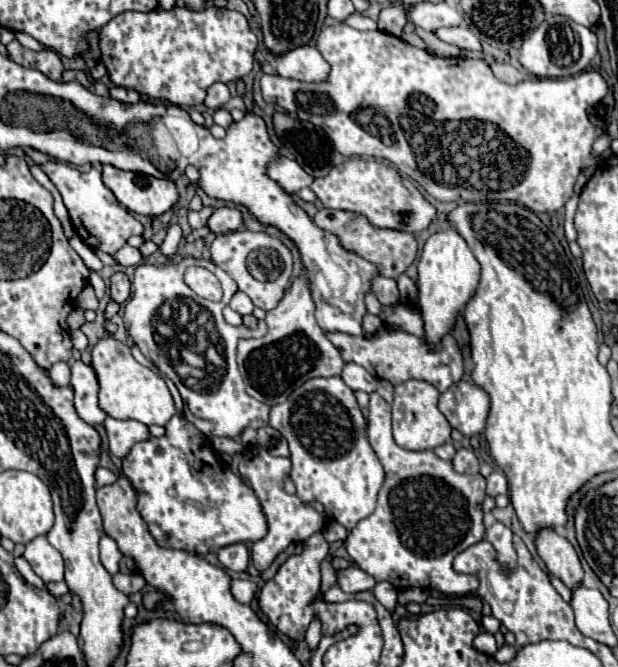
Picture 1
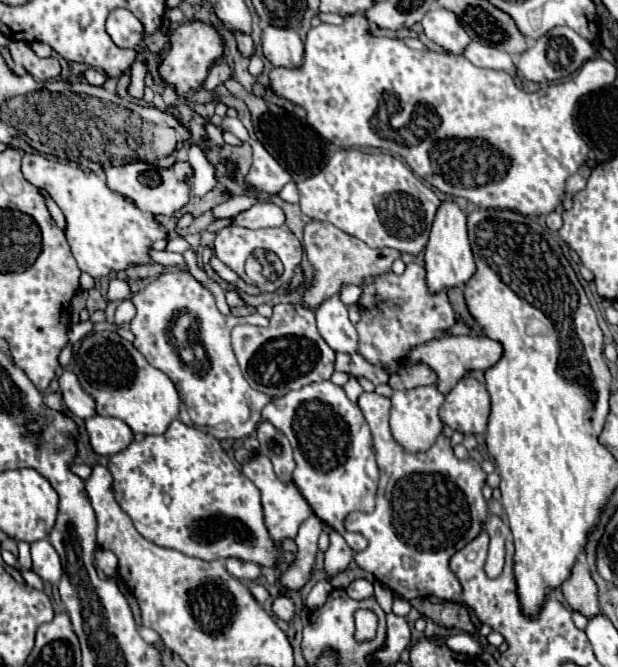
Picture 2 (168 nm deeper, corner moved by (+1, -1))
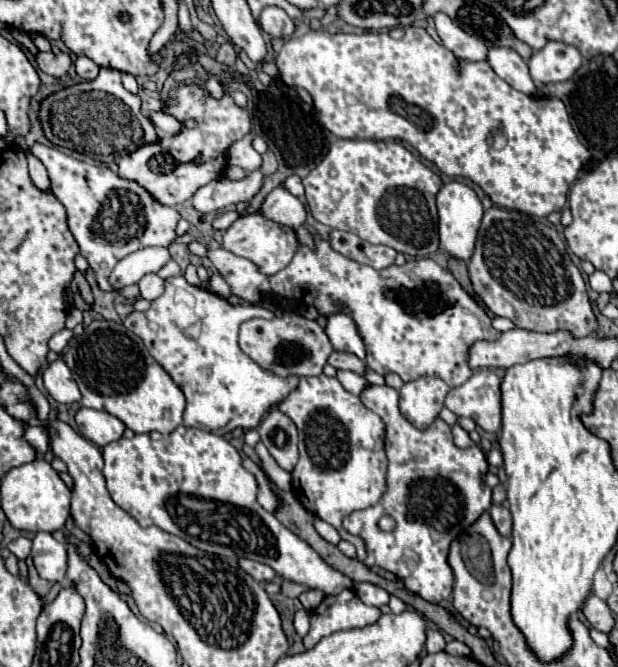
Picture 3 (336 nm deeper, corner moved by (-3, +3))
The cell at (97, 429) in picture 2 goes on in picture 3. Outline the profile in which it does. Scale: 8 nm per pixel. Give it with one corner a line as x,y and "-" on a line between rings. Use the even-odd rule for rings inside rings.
79,408
75,414
75,422
81,436
91,440
99,448
121,438
125,430
125,424
119,418
111,416
105,410
93,410
93,408

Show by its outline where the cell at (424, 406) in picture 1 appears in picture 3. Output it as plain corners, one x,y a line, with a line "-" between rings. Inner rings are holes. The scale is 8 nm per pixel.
421,376
399,390
399,408
417,428
429,426
439,416
449,386
437,376

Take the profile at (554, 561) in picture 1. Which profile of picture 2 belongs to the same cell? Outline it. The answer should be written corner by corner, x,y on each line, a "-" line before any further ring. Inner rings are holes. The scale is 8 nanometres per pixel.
577,562
569,574
569,578
561,584
563,596
567,604
573,610
579,610
583,616
599,614
599,602
597,602
597,586
589,574
589,570

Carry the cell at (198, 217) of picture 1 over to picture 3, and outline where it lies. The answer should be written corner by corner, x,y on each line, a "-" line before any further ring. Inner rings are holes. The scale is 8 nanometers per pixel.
289,176
287,180
285,180
285,188
291,192
291,194
295,194
295,196
299,196
299,198
303,198
303,194
305,194
305,190
303,190
303,182
301,182
301,178
299,176

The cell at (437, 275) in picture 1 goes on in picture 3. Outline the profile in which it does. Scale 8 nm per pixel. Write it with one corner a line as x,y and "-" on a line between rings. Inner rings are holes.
457,180
447,182
439,192
437,192
437,210
439,210
439,236
441,236
441,248
455,258
469,260
475,248
475,238
477,230
481,226
483,218
483,204
477,196
477,192

